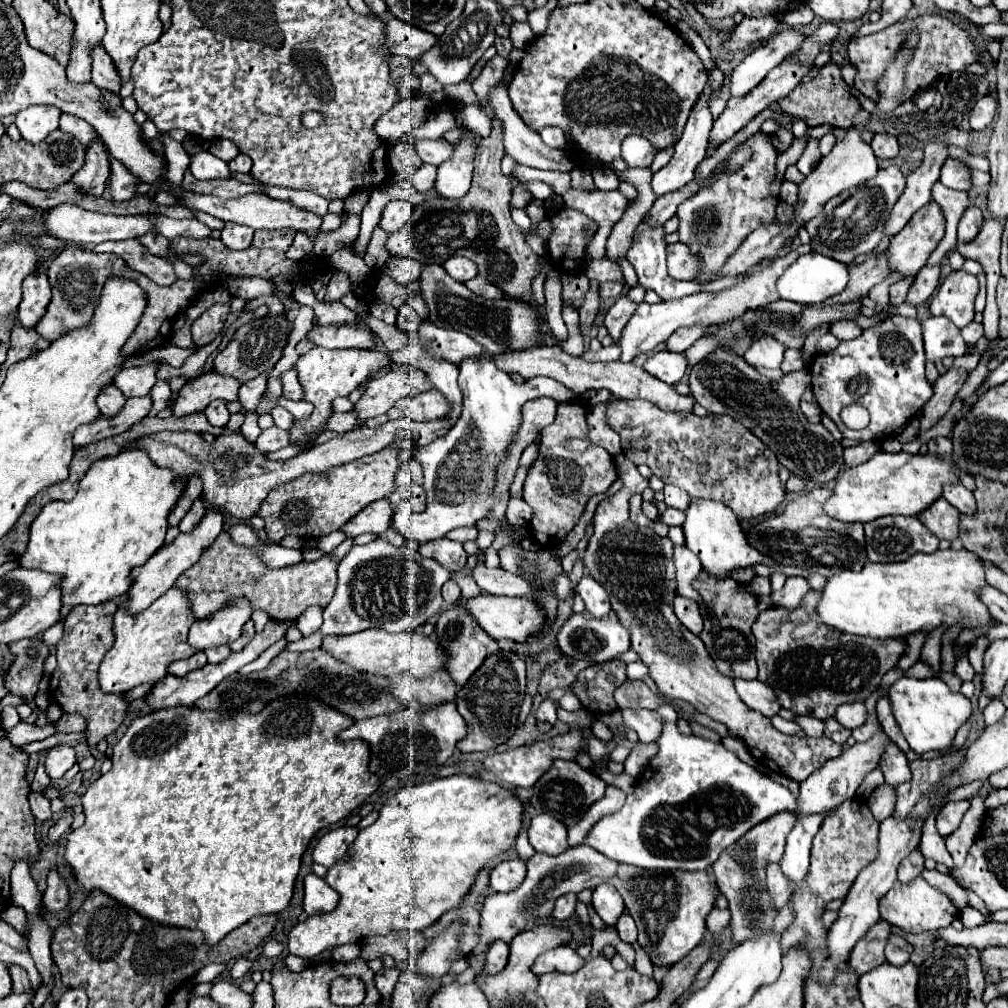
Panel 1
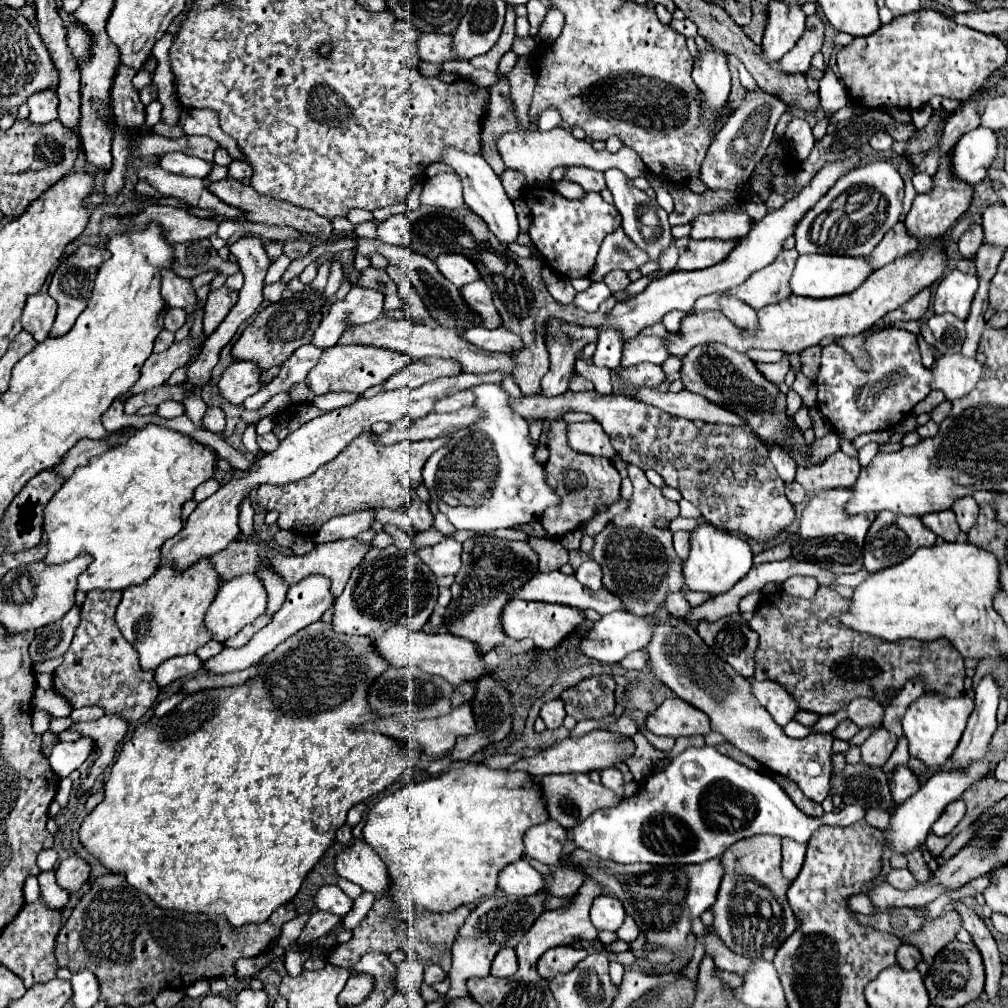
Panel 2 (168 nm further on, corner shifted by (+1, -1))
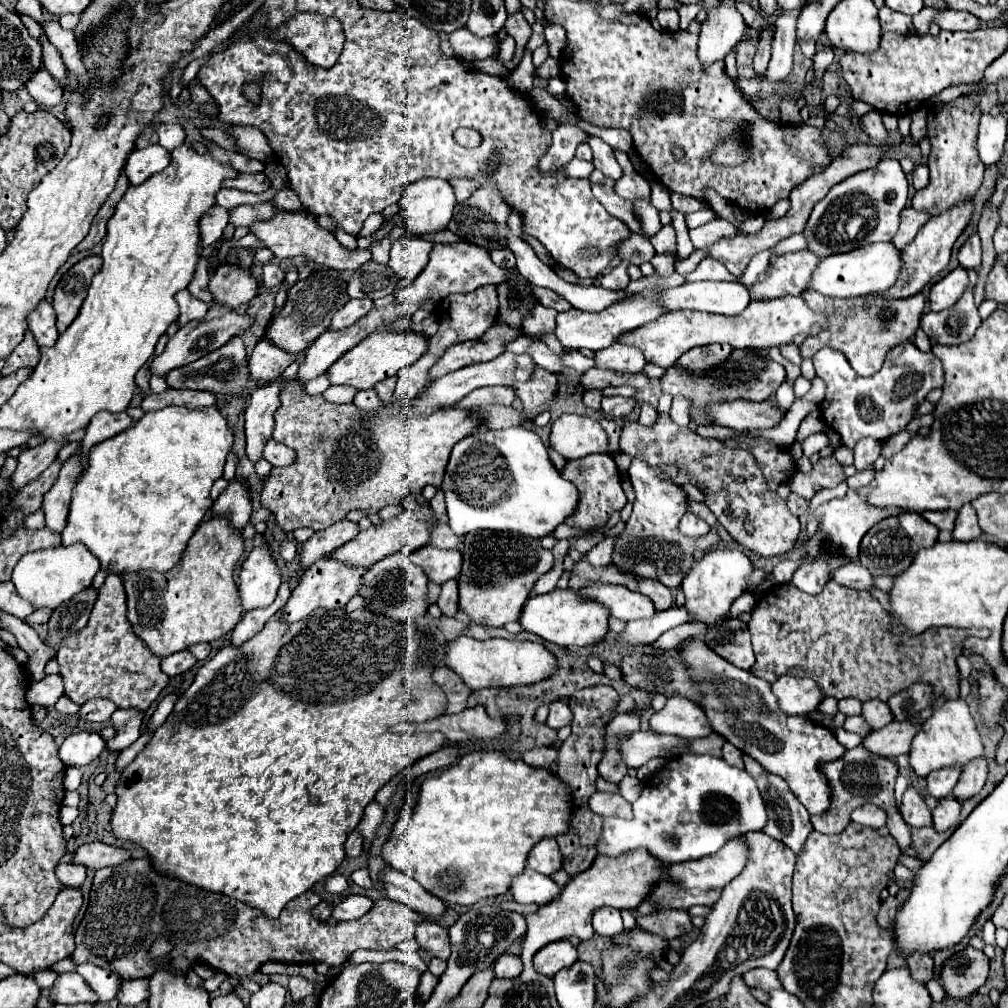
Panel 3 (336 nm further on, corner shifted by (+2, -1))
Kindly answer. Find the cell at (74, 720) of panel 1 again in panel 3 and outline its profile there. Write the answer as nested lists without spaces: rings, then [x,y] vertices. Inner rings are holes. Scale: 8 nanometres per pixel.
[[[96,698],[96,700],[88,700],[82,708],[80,708],[80,718],[90,720],[90,722],[106,722],[112,712],[116,710],[116,706],[110,700],[104,698]]]

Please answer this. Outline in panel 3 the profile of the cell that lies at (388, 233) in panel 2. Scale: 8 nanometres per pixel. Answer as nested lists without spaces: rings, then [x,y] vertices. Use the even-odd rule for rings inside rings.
[[[400,236],[398,240],[392,242],[388,266],[400,278],[398,288],[406,288],[418,278],[418,274],[428,264],[430,250],[432,250],[432,242],[414,236]]]

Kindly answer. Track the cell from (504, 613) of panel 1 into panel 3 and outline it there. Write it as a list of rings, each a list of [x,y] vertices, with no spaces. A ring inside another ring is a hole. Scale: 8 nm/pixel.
[[[552,590],[548,594],[540,594],[528,598],[520,612],[520,628],[524,632],[532,632],[542,640],[558,644],[562,648],[586,648],[598,640],[602,640],[608,632],[610,614],[598,602],[590,602],[574,596],[570,590]]]

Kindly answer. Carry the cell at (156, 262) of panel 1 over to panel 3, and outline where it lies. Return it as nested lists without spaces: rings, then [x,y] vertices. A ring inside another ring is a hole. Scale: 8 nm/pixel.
[[[188,290],[178,292],[178,294],[176,294],[176,302],[180,304],[180,318],[178,318],[180,326],[184,326],[184,324],[190,322],[190,320],[200,320],[200,318],[204,318],[204,314],[206,314],[208,308],[210,308],[206,302],[190,296]]]

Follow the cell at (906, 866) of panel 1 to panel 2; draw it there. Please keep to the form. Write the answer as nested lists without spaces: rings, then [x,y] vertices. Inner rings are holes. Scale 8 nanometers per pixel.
[[[901,868],[901,870],[891,870],[887,874],[887,882],[899,890],[909,890],[917,884],[917,880],[911,876],[911,872],[907,868]]]

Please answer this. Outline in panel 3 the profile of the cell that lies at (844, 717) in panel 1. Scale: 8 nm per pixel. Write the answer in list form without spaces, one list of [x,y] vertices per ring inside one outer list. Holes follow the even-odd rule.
[[[868,700],[868,702],[864,702],[862,704],[862,718],[870,724],[872,730],[884,728],[886,724],[890,724],[894,720],[888,704],[880,702],[880,700]]]

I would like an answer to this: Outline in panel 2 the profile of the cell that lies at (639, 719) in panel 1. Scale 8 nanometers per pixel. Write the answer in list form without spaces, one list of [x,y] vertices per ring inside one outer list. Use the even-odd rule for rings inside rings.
[[[667,698],[653,714],[645,718],[645,728],[657,736],[705,736],[711,732],[709,718],[681,698]]]

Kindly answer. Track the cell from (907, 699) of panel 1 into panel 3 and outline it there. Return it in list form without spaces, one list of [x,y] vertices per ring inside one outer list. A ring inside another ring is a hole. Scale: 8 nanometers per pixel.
[[[964,698],[948,700],[940,708],[932,712],[928,720],[924,720],[912,740],[910,748],[910,766],[918,776],[928,776],[932,770],[954,766],[954,764],[966,764],[972,758],[978,758],[984,754],[980,734],[976,732],[974,718],[968,710],[968,704]]]

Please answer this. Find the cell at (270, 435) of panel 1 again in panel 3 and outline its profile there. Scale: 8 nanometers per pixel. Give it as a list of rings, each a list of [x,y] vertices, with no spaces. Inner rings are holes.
[[[272,438],[266,442],[266,448],[264,448],[262,456],[272,466],[288,466],[288,464],[294,462],[294,452],[288,446],[284,446],[284,444],[280,444],[280,442],[272,440]]]

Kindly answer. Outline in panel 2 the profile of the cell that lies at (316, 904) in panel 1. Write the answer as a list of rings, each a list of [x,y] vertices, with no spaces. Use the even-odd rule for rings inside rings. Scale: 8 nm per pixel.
[[[323,886],[315,896],[315,904],[319,910],[333,912],[343,918],[353,908],[353,898],[349,898],[339,886]]]

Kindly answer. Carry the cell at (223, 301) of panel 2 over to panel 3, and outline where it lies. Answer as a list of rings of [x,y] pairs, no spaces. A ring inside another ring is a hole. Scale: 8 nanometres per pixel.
[[[222,264],[218,268],[218,272],[210,278],[210,286],[208,288],[210,288],[216,304],[226,304],[228,308],[238,308],[238,310],[244,304],[248,304],[258,294],[258,284],[250,276],[250,272],[248,270],[240,270],[238,266],[230,266],[230,264]]]

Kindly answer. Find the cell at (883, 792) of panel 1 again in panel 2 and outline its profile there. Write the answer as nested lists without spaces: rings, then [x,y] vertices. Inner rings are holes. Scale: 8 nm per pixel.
[[[871,808],[871,810],[867,810],[865,820],[867,820],[871,826],[879,828],[879,830],[887,830],[887,828],[889,828],[889,814],[887,814],[885,810],[881,810],[881,808]]]

